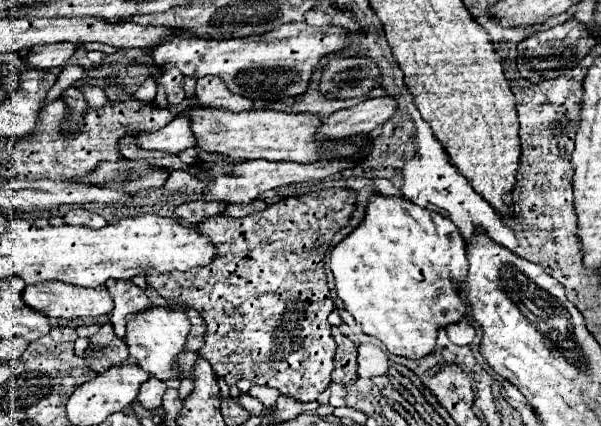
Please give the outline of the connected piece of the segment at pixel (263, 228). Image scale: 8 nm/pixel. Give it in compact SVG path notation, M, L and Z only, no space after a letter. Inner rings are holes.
M328 188L284 198L254 216L214 216L202 220L196 224L196 230L204 232L212 244L216 244L216 260L204 268L190 268L188 272L158 274L152 268L152 272L146 274L146 282L166 298L170 306L196 308L200 312L206 322L206 342L200 348L200 354L212 364L216 376L222 376L228 384L236 384L240 378L254 380L256 384L276 386L282 394L288 394L298 402L312 402L330 384L336 352L336 342L326 320L334 310L334 304L326 282L324 254L332 236L348 224L354 202L356 194L352 190Z

